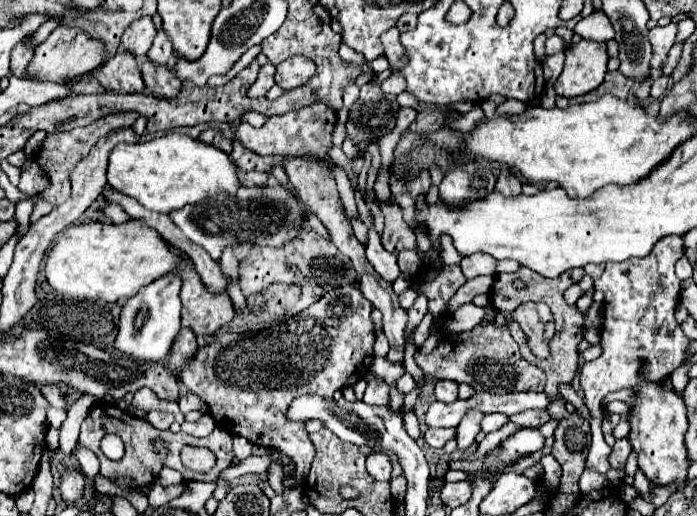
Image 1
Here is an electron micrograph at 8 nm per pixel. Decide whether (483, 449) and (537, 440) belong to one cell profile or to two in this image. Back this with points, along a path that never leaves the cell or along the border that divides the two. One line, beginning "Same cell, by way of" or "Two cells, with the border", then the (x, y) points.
Two cells, with the border (484, 460), (487, 456), (496, 451), (501, 445), (501, 443), (508, 439), (508, 437), (511, 437), (512, 435), (514, 435), (515, 433), (524, 428)

